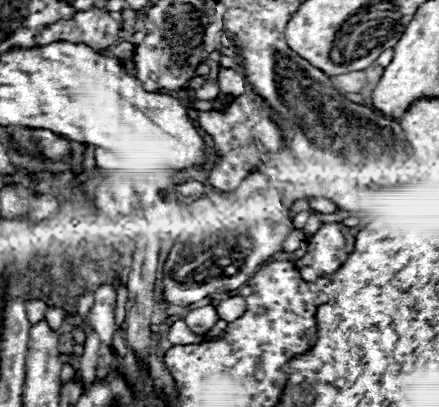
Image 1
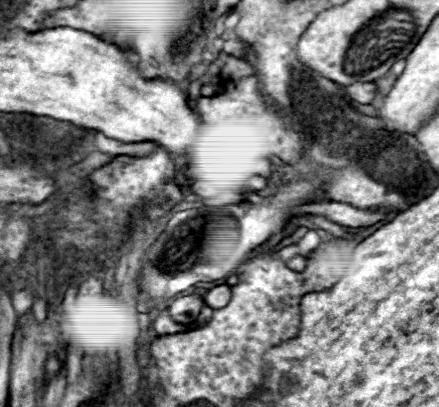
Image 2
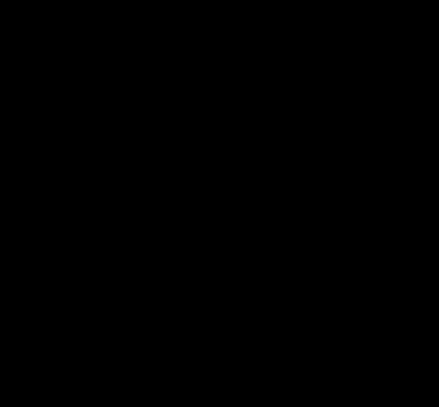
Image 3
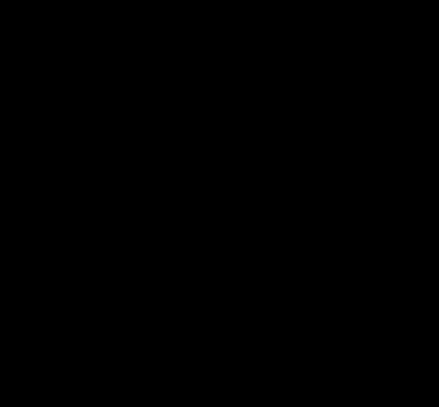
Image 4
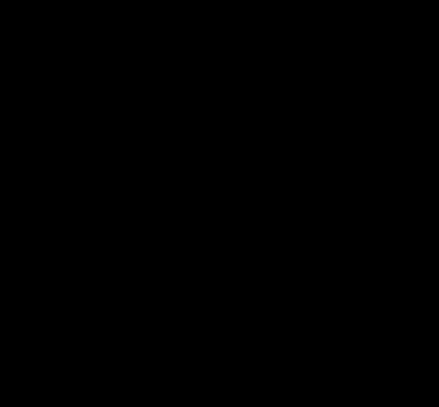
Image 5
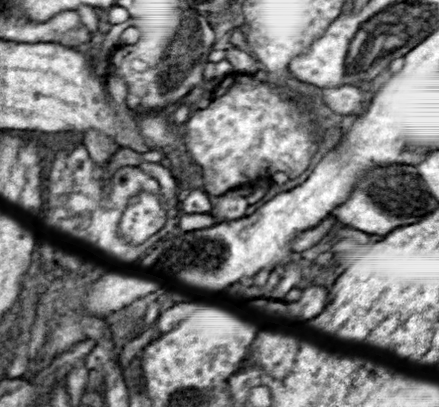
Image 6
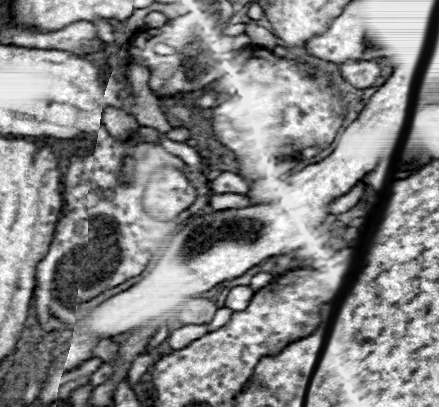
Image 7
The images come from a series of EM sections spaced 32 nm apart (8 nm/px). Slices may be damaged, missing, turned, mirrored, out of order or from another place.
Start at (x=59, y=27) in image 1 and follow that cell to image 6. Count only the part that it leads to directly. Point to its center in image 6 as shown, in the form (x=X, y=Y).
(x=80, y=36)

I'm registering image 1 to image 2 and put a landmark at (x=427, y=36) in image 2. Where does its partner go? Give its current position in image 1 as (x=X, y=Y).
(x=413, y=25)

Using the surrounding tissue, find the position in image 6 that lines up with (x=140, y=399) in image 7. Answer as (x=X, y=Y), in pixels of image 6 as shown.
(x=129, y=386)

